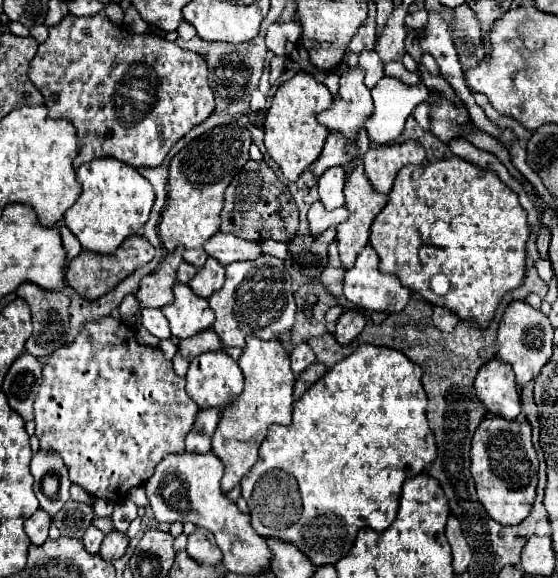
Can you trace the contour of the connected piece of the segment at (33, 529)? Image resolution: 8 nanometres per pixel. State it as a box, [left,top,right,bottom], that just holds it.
[24,511,52,545]

